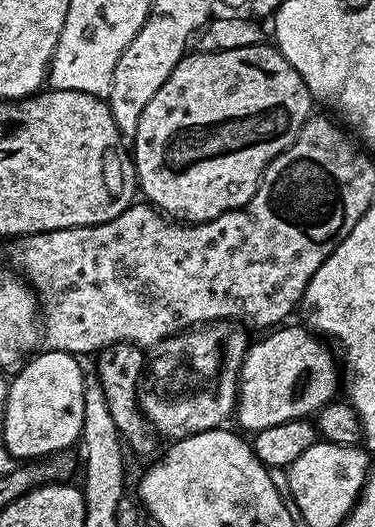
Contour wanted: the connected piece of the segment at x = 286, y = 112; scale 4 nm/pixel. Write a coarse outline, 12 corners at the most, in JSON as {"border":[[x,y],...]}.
{"border":[[263,42],[191,51],[132,138],[143,196],[244,208],[312,115]]}

